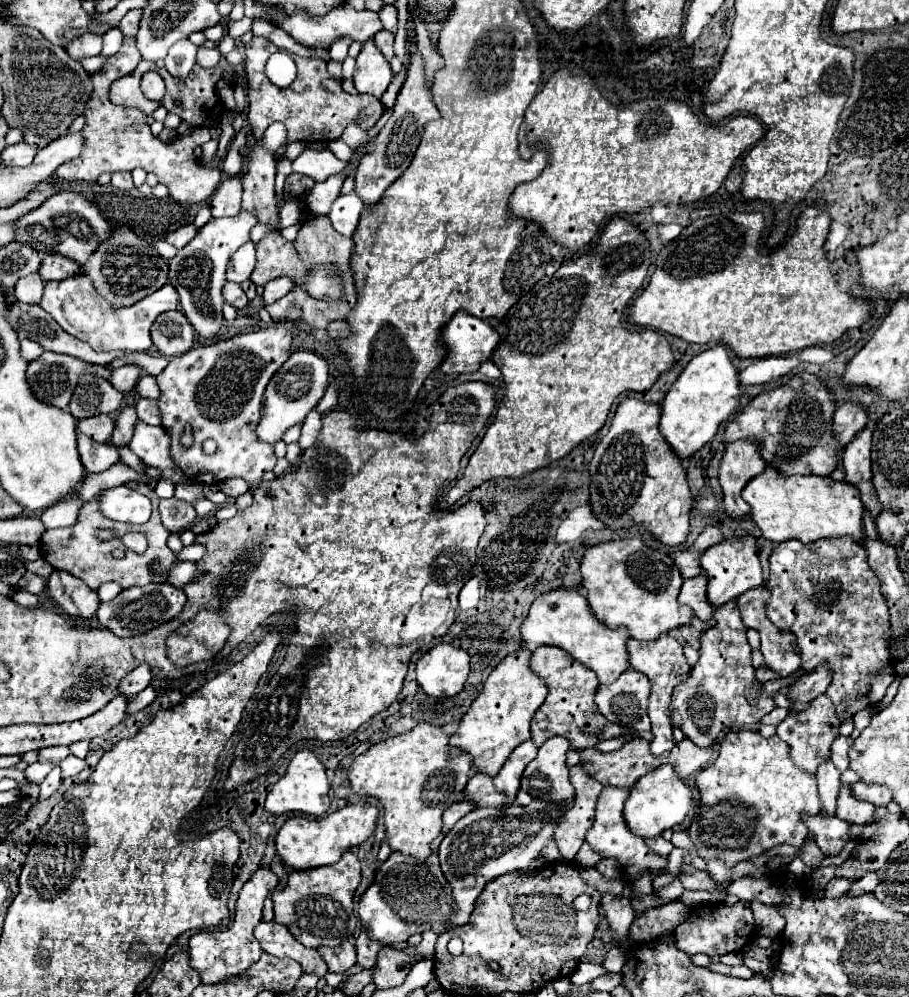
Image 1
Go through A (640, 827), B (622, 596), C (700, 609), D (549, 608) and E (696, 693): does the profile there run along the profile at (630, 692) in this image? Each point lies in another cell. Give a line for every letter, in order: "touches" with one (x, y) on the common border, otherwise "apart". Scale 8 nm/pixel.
A: apart
B: apart
C: apart
D: touches (614, 679)
E: apart

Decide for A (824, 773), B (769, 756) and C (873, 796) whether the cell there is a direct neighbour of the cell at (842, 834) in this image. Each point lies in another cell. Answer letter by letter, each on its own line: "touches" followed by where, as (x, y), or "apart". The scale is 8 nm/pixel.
A: touches (827, 813)
B: touches (808, 814)
C: apart

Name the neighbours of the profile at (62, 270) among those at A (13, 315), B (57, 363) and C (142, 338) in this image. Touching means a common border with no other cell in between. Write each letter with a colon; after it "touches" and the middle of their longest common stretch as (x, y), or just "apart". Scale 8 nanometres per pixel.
A: apart
B: apart
C: touches (62, 279)

